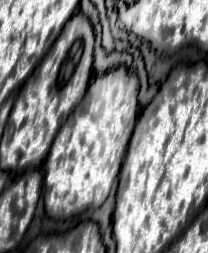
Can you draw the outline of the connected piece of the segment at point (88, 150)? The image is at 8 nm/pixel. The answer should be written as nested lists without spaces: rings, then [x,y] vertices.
[[[119,65],[101,75],[93,75],[85,97],[55,135],[43,165],[43,201],[49,217],[65,219],[85,211],[87,207],[95,209],[107,199],[111,185],[117,181],[137,121],[137,93],[139,79],[129,67]]]

